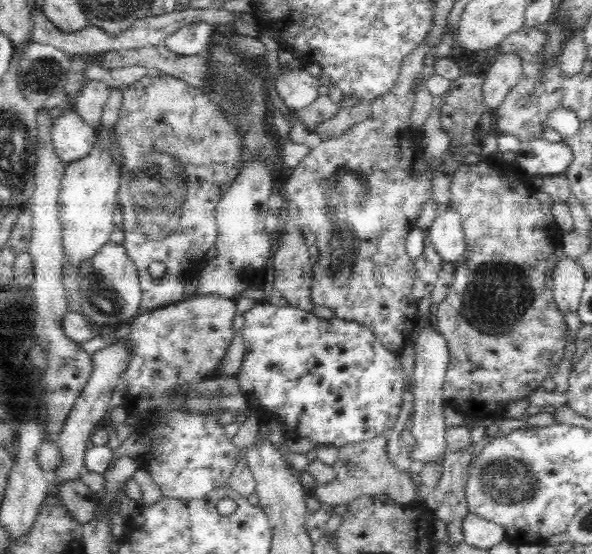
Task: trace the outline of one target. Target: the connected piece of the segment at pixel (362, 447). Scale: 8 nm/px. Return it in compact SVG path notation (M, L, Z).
M380 436L372 441L354 442L338 447L338 458L332 464L335 476L331 482L317 483L313 490L309 491L318 499L322 506L336 507L348 505L359 497L388 497L396 504L407 504L418 498L417 486L411 481L411 473L403 474L388 460L386 454L386 442L388 436Z

